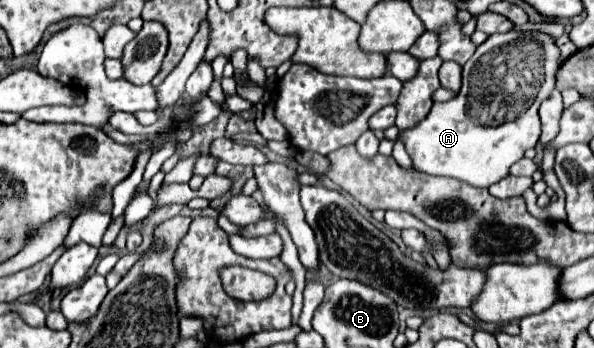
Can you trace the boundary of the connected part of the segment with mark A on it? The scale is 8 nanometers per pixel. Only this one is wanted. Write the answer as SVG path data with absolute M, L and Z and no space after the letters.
M507 32L507 34L491 34L477 50L475 54L471 56L471 60L467 60L467 64L463 66L463 86L459 90L459 94L451 100L447 100L445 104L441 102L435 102L431 112L415 126L415 128L407 128L407 130L401 130L399 132L399 140L405 144L405 150L407 154L411 156L413 164L417 170L425 172L425 174L431 174L431 176L451 176L451 178L457 178L457 180L463 180L471 186L481 186L481 188L489 188L491 184L499 182L501 178L505 178L509 174L509 168L519 162L525 154L525 150L529 148L535 148L537 142L539 142L539 136L541 136L541 122L539 122L539 104L553 92L555 88L555 72L559 68L559 48L555 44L555 38L545 34L545 32Z

